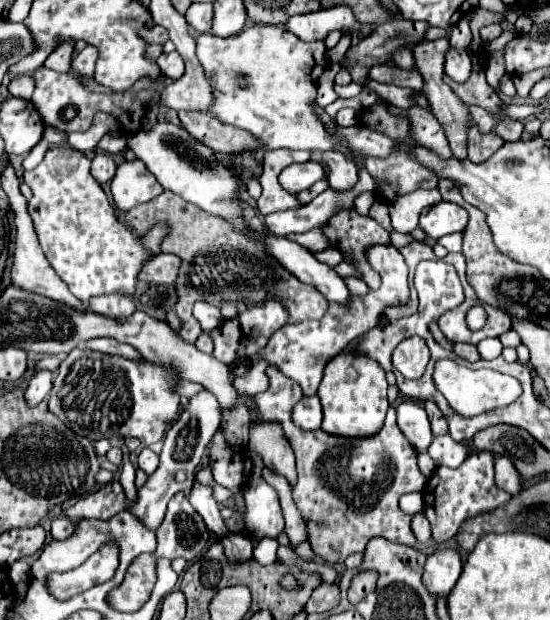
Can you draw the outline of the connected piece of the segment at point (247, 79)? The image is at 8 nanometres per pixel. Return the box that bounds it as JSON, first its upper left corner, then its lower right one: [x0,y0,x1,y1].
[197,24,393,166]

